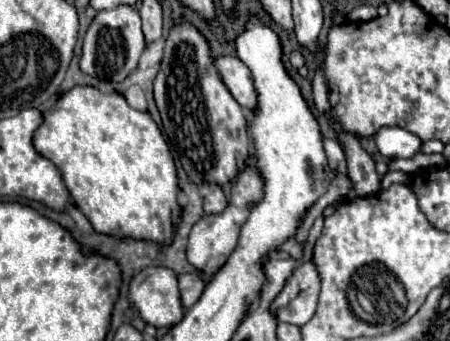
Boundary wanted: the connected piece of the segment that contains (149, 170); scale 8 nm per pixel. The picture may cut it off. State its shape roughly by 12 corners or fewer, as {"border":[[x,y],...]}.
{"border":[[78,85],[34,147],[94,231],[172,241],[176,165],[148,111]]}

